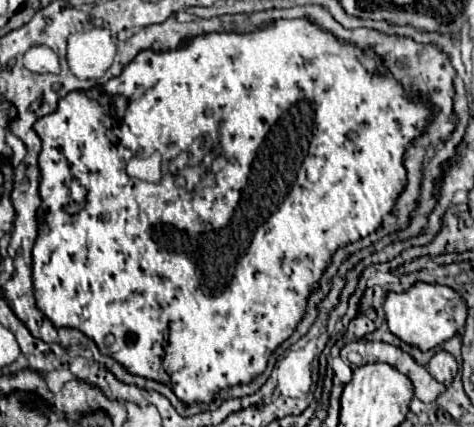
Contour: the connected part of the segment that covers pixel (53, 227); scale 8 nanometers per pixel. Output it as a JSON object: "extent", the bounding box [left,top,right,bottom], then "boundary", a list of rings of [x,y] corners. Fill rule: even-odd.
{"extent":[33,20,433,404],"boundary":[[[277,20],[275,24],[251,34],[205,34],[197,36],[189,46],[179,50],[139,52],[137,58],[119,76],[103,84],[99,92],[69,92],[53,114],[39,118],[33,126],[43,142],[43,150],[39,154],[39,192],[45,210],[43,224],[47,228],[41,230],[33,248],[33,286],[37,306],[55,326],[71,326],[85,332],[97,342],[103,354],[113,356],[131,374],[163,380],[161,374],[167,372],[173,392],[185,404],[211,402],[217,390],[245,384],[265,370],[269,354],[293,334],[295,326],[303,318],[307,296],[317,286],[331,254],[341,244],[349,244],[374,233],[380,228],[383,218],[392,213],[393,200],[406,186],[407,171],[403,168],[403,154],[409,142],[423,132],[427,120],[431,118],[433,108],[425,102],[411,100],[403,86],[395,82],[395,78],[379,64],[379,58],[371,50],[359,50],[351,44],[343,44],[309,20]],[[359,60],[367,60],[367,68]],[[99,94],[109,94],[109,102],[101,102]],[[351,106],[357,106],[357,110],[347,116],[345,108]],[[207,138],[217,144],[219,166],[207,164],[201,184],[169,188],[167,182],[149,184],[129,178],[125,172],[125,166],[133,156],[159,150],[167,154],[165,160],[171,160],[189,150],[195,140],[205,142]]]}

